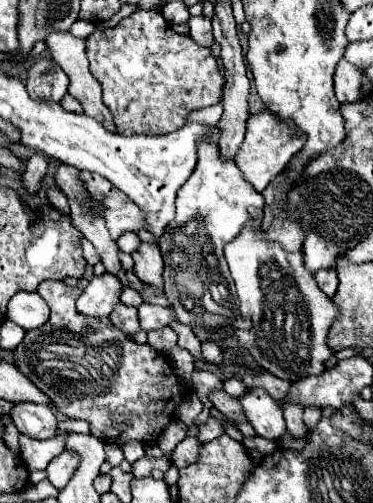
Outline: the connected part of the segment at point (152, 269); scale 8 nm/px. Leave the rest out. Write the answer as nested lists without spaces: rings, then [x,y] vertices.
[[[141,243],[141,247],[133,253],[133,261],[135,261],[133,271],[143,283],[159,289],[163,287],[163,259],[157,245]]]

